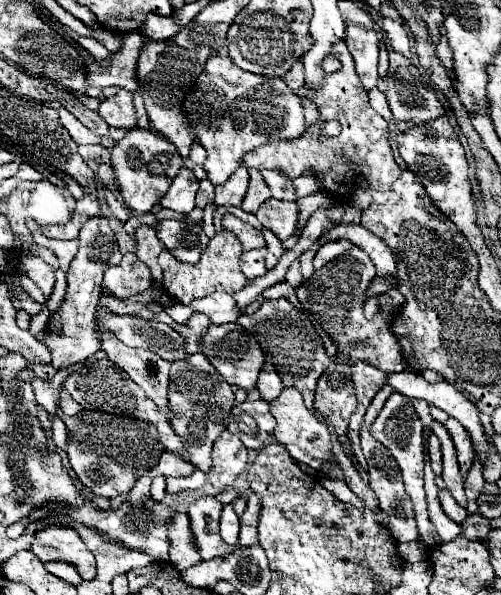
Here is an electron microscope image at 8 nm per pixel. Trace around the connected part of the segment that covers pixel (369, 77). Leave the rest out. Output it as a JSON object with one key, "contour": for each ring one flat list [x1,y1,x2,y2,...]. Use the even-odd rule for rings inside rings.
{"contour":[[345,22,345,44,355,60,357,76,365,90,375,88,379,74,377,74,377,62,379,62,379,48,377,48,377,34,375,30,367,30,365,26]]}

